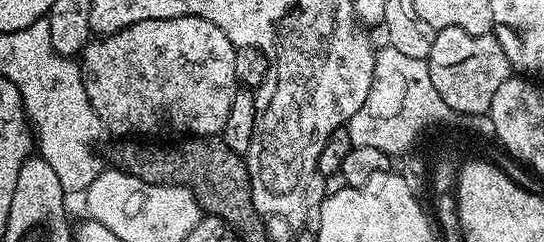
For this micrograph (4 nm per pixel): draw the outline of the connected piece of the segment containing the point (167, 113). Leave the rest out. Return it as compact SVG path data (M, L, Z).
M178 16L170 20L138 20L118 34L105 34L89 41L79 59L86 96L100 117L101 127L112 136L148 136L169 130L172 136L216 136L232 114L232 93L238 89L235 76L237 46L210 20Z

